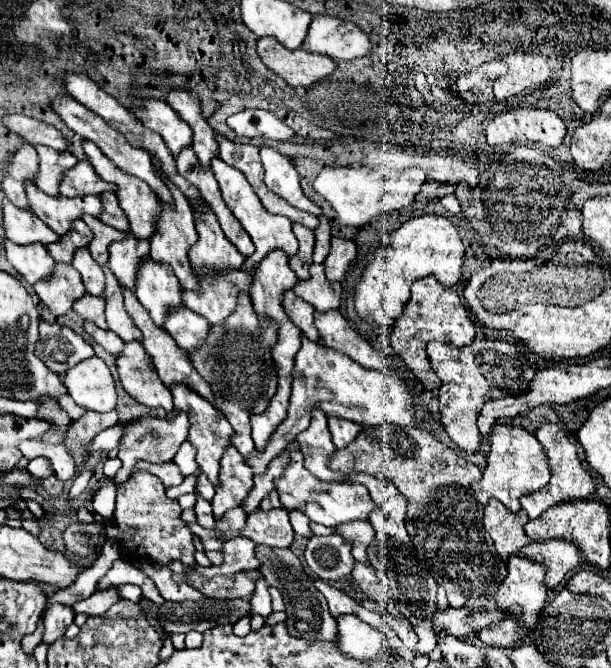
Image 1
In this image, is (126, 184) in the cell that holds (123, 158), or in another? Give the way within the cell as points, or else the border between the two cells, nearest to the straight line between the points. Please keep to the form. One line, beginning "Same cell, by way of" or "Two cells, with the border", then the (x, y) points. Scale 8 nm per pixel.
Two cells, with the border (85, 140), (95, 143), (103, 152), (103, 155), (106, 155), (117, 166), (117, 169), (121, 169), (121, 171), (145, 181), (161, 202)

